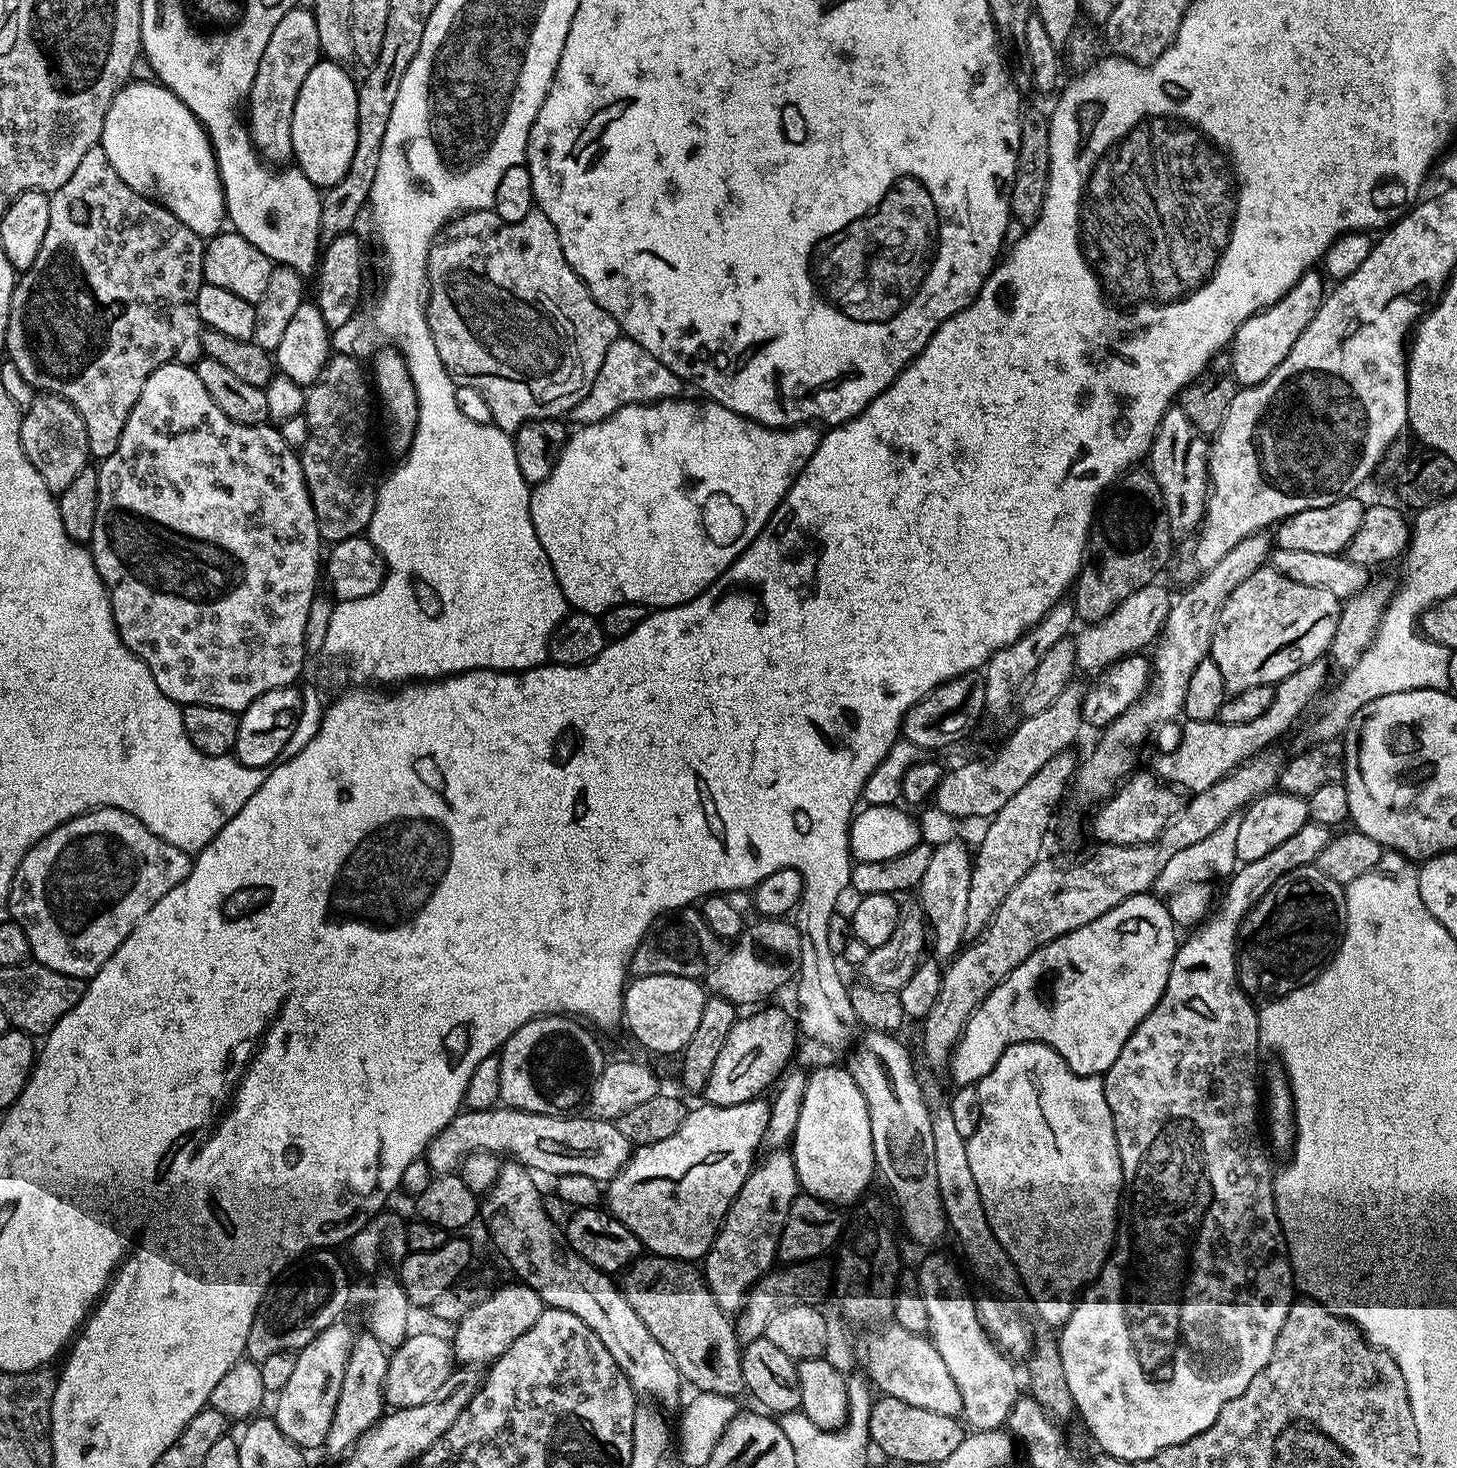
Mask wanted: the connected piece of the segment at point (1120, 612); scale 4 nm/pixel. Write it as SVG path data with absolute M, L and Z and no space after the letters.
M1160 582L1147 584L1142 590L1130 594L1119 606L1099 624L1089 624L1081 627L1081 632L1075 633L1076 667L1095 673L1116 663L1125 656L1140 654L1145 651L1148 643L1151 645L1163 633L1164 623L1172 609L1173 597L1168 596Z

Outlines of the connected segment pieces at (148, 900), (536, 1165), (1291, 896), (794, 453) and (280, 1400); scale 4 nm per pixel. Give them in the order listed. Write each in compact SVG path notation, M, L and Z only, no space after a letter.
M95 808L58 826L24 855L12 879L8 914L30 938L32 960L67 976L91 978L126 942L138 922L174 886L182 884L193 857L158 838L134 814L117 808Z
M507 1106L474 1110L473 1112L461 1110L428 1144L426 1159L433 1173L452 1174L459 1169L460 1163L470 1154L495 1152L501 1158L524 1165L533 1173L545 1172L549 1178L562 1174L586 1174L586 1178L594 1178L601 1182L613 1180L622 1165L632 1157L633 1144L628 1141L626 1134L622 1134L619 1123L611 1120L593 1120L584 1114L576 1115L580 1114L561 1114L559 1116L534 1114Z
M1315 866L1290 870L1264 897L1253 906L1240 923L1240 934L1236 938L1236 975L1238 983L1249 997L1275 998L1308 984L1322 971L1340 948L1344 938L1344 927L1348 925L1345 889L1338 882L1330 882L1322 870Z
M684 399L622 406L622 410L610 414L610 418L602 422L577 427L569 435L554 470L550 470L550 478L531 489L530 518L534 522L534 534L538 534L538 542L542 542L546 558L550 558L554 578L558 578L558 586L562 586L569 609L600 618L619 604L642 604L645 609L655 610L690 602L708 589L752 545L820 444L821 433L807 424L797 424L794 428L768 428L765 424L747 420L742 414L734 414L734 410L726 410L726 406L715 404L713 400Z
M337 1322L322 1330L306 1347L296 1352L296 1361L286 1386L275 1393L276 1425L290 1442L305 1450L324 1448L330 1434L330 1422L334 1422L334 1410L338 1406L338 1393L342 1390L342 1378L346 1374L346 1362L350 1358L354 1331L345 1322Z

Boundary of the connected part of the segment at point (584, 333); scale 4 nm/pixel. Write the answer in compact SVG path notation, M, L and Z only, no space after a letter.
M495 210L465 212L445 224L428 255L426 311L442 366L461 389L473 388L484 399L491 423L509 434L531 420L567 417L594 386L606 350L618 338L614 318L594 302L588 287L574 274L562 254L554 222L539 210L513 224L502 222Z

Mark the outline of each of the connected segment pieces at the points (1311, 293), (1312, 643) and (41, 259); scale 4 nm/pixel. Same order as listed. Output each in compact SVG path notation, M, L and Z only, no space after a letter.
M1305 270L1302 278L1298 278L1295 286L1288 291L1278 302L1269 308L1256 312L1234 334L1230 345L1230 371L1240 388L1249 388L1274 374L1278 370L1278 362L1290 354L1294 342L1302 335L1302 330L1310 326L1310 318L1318 314L1326 295L1324 288L1325 277L1316 270Z
M1271 566L1250 574L1250 578L1237 586L1220 607L1212 635L1210 658L1218 662L1218 670L1222 670L1222 682L1226 684L1228 693L1250 690L1250 686L1275 685L1282 678L1290 678L1294 670L1302 670L1302 666L1321 659L1332 647L1341 607L1342 601L1334 598L1334 594L1318 590L1318 586L1302 586L1302 582L1292 582Z
M99 146L86 150L86 155L83 156L82 162L78 162L78 167L74 170L74 174L70 174L70 179L57 192L49 195L48 201L50 202L50 226L46 226L46 238L42 238L42 250L38 250L38 258L34 258L34 266L30 266L23 272L19 279L17 279L15 290L12 291L12 305L10 306L10 314L8 315L6 334L2 337L2 344L8 347L8 353L6 353L7 359L12 360L14 366L18 366L18 374L22 374L22 378L26 378L26 382L30 382L30 386L35 388L37 393L60 396L63 400L68 400L76 407L78 414L82 418L82 422L86 426L88 451L97 461L101 461L110 458L110 454L114 454L114 449L118 447L118 438L122 434L122 426L126 426L126 418L130 418L130 410L134 410L134 402L138 402L138 394L142 394L142 386L146 386L146 378L150 378L150 374L154 374L154 370L158 370L158 366L166 366L167 364L187 364L192 366L195 365L197 360L201 359L200 334L202 325L198 318L198 290L205 284L205 241L198 234L194 234L194 230L190 230L190 226L178 222L178 218L174 218L174 214L170 214L170 210L166 210L163 204L150 200L148 197L138 194L134 190L130 190L130 186L126 186L126 182L122 182L122 178L118 178L118 170L114 170L114 166L110 166L110 158L106 158L106 150Z

